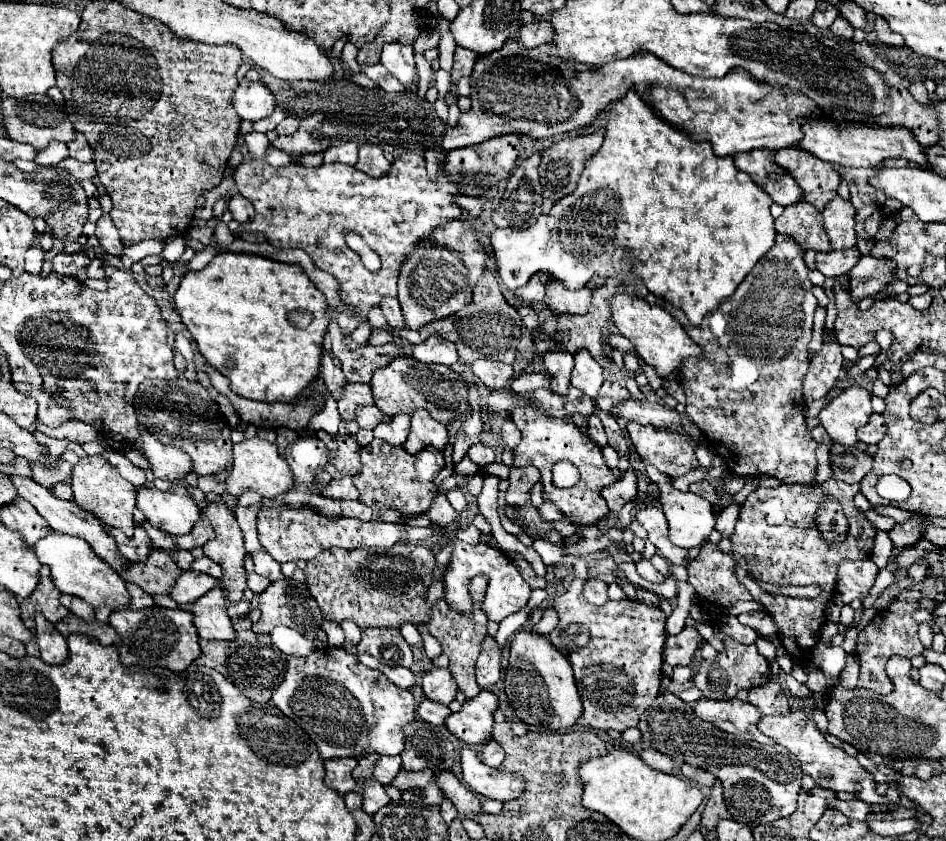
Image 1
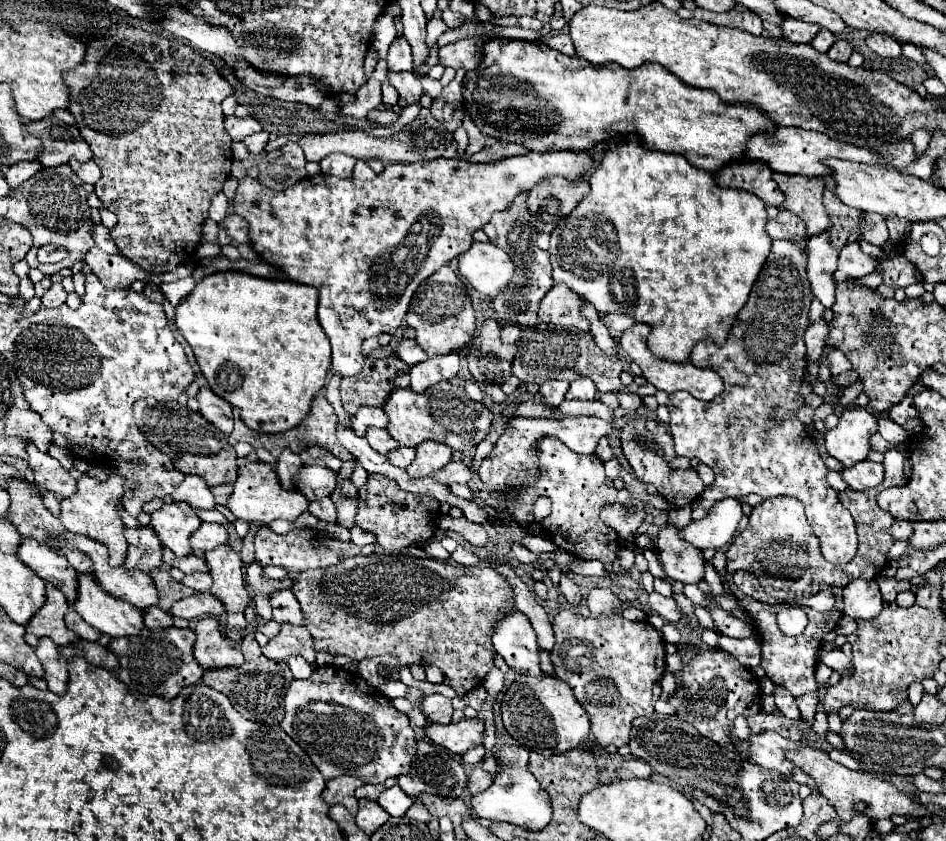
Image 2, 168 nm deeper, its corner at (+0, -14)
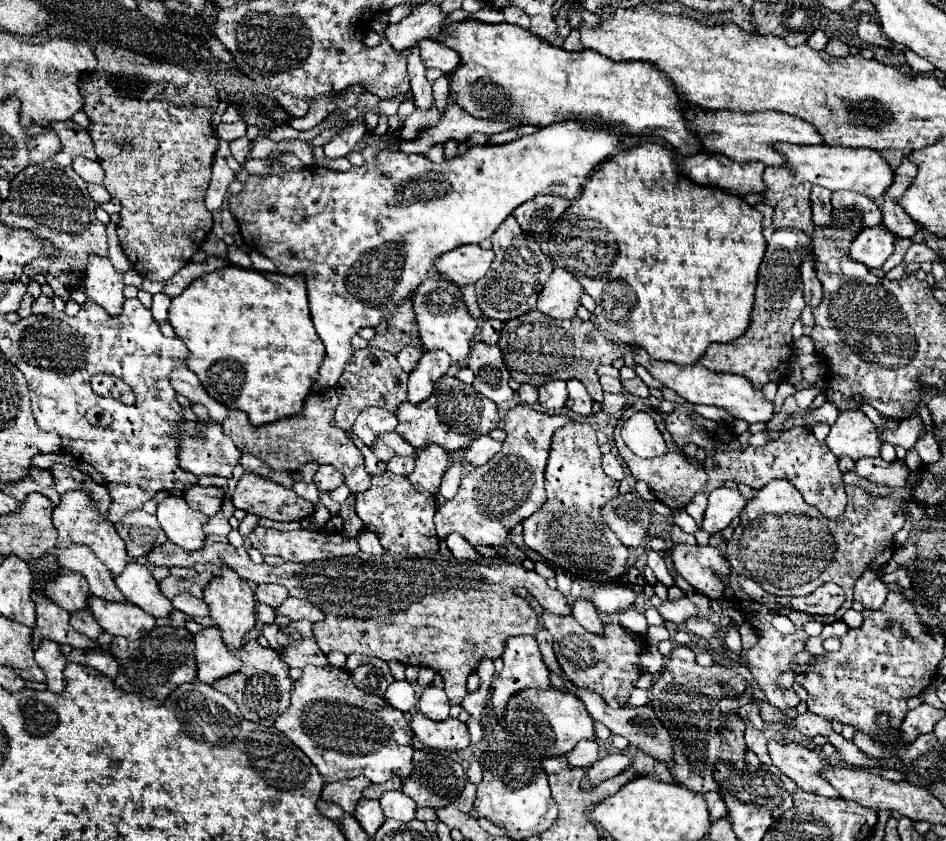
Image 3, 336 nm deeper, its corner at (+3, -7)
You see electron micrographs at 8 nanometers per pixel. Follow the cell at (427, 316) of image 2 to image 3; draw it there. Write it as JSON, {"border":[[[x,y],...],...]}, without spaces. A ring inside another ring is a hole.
{"border":[[[434,273],[414,291],[412,303],[416,309],[422,347],[426,351],[434,351],[434,349],[446,351],[454,363],[464,361],[470,353],[470,341],[478,329],[478,323],[468,315],[460,289],[454,283],[448,283],[448,279]]]}

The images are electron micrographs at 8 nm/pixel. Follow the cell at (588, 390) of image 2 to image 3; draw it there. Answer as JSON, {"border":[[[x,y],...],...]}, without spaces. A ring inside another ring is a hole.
{"border":[[[570,379],[568,381],[568,401],[566,401],[566,407],[570,411],[574,411],[576,415],[590,415],[594,411],[594,401],[592,397],[588,395],[588,391],[584,389],[584,385],[578,381],[578,379]]]}

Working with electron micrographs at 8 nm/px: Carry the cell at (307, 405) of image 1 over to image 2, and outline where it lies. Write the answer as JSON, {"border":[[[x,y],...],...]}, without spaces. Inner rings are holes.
{"border":[[[317,396],[314,398],[311,404],[311,410],[309,410],[309,414],[307,414],[307,418],[299,424],[299,426],[295,426],[293,430],[289,430],[289,432],[283,432],[283,434],[259,434],[259,432],[255,432],[255,430],[249,430],[247,426],[245,426],[245,422],[241,420],[240,412],[237,407],[232,408],[233,411],[233,420],[235,421],[235,430],[233,430],[233,436],[229,436],[229,442],[235,446],[237,442],[249,442],[253,448],[259,448],[259,446],[263,446],[263,448],[267,448],[269,452],[273,452],[273,454],[279,454],[281,452],[281,448],[291,448],[295,454],[299,454],[305,446],[311,446],[311,444],[319,444],[319,446],[325,446],[329,452],[333,452],[337,458],[341,458],[341,460],[353,460],[355,456],[351,454],[351,452],[347,452],[341,444],[339,444],[339,440],[337,440],[337,436],[335,436],[335,424],[337,424],[337,416],[335,416],[335,412],[333,412],[333,408],[331,408],[331,404],[325,400],[325,396]]]}

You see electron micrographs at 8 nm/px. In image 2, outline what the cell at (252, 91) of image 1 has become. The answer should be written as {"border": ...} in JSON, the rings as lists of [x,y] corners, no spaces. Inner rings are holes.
{"border":[[[227,116],[225,118],[225,130],[231,134],[233,140],[243,140],[255,132],[261,132],[261,124],[251,118],[251,116],[245,116],[245,118],[237,118],[237,116]]]}

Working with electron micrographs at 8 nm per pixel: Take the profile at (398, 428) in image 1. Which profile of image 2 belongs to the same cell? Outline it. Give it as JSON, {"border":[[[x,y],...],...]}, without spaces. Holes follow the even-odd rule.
{"border":[[[399,446],[395,450],[391,450],[391,454],[387,454],[389,462],[393,466],[399,466],[399,468],[407,468],[411,464],[411,460],[415,458],[415,448],[405,448],[405,446]]]}

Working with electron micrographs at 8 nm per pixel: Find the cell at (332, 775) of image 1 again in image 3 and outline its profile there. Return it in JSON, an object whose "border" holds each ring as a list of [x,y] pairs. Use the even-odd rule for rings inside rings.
{"border":[[[348,779],[348,781],[336,781],[326,783],[322,789],[322,799],[340,805],[346,813],[354,813],[356,803],[362,799],[364,787],[368,787],[368,779]]]}

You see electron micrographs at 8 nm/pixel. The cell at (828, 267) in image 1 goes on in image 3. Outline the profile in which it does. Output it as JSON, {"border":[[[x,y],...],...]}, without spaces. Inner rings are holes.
{"border":[[[884,225],[866,227],[852,241],[850,255],[854,261],[864,263],[868,269],[880,269],[892,255],[894,237],[896,235],[892,235],[892,231],[888,231]]]}

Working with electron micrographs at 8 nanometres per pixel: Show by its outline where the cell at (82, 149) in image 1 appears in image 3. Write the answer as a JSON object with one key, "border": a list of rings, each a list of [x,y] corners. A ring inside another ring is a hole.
{"border":[[[76,157],[72,167],[76,169],[76,173],[86,181],[86,183],[94,183],[94,185],[102,185],[104,181],[104,169],[100,167],[98,161],[88,161],[84,157]]]}

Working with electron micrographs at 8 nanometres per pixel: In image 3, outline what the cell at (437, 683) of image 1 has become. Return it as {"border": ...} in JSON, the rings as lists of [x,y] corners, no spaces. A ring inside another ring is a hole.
{"border":[[[428,685],[418,699],[418,711],[422,711],[432,721],[448,719],[450,703],[448,703],[446,693],[434,685]]]}

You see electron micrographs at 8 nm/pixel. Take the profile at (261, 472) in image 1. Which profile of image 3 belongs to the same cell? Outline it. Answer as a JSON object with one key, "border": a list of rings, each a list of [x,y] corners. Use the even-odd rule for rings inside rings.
{"border":[[[254,473],[242,475],[232,495],[232,503],[236,509],[274,521],[300,521],[314,513],[310,501],[298,497],[292,489]]]}

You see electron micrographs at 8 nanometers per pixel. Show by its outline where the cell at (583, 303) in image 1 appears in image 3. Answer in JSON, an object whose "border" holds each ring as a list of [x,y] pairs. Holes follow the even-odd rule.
{"border":[[[554,267],[552,275],[546,279],[536,309],[552,319],[572,319],[580,305],[582,285],[560,267]]]}

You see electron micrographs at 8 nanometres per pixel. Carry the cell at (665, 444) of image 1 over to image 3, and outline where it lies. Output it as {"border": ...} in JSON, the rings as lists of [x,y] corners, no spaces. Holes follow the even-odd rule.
{"border":[[[628,407],[628,409],[624,411],[624,415],[620,417],[616,429],[614,429],[614,441],[616,441],[616,447],[618,447],[620,457],[626,461],[628,471],[632,473],[632,477],[634,477],[636,481],[646,481],[646,483],[648,483],[648,487],[652,489],[652,493],[656,495],[658,501],[662,501],[664,505],[668,505],[672,511],[684,509],[684,507],[694,499],[696,493],[702,493],[702,491],[704,491],[704,487],[706,487],[706,483],[708,483],[708,479],[706,479],[708,475],[706,475],[704,467],[702,467],[702,465],[694,465],[694,463],[690,463],[690,461],[686,459],[686,455],[684,455],[680,449],[676,449],[674,439],[670,437],[670,433],[668,433],[666,427],[664,427],[662,415],[660,415],[658,411],[654,411],[654,409],[650,411],[650,415],[652,415],[652,419],[656,421],[656,425],[658,425],[658,429],[660,429],[660,433],[662,433],[662,437],[664,437],[664,441],[666,441],[668,453],[662,455],[662,457],[654,457],[654,459],[640,459],[640,457],[636,457],[636,455],[626,447],[626,443],[624,443],[622,437],[620,437],[622,423],[624,423],[634,411],[636,411],[636,407]]]}

